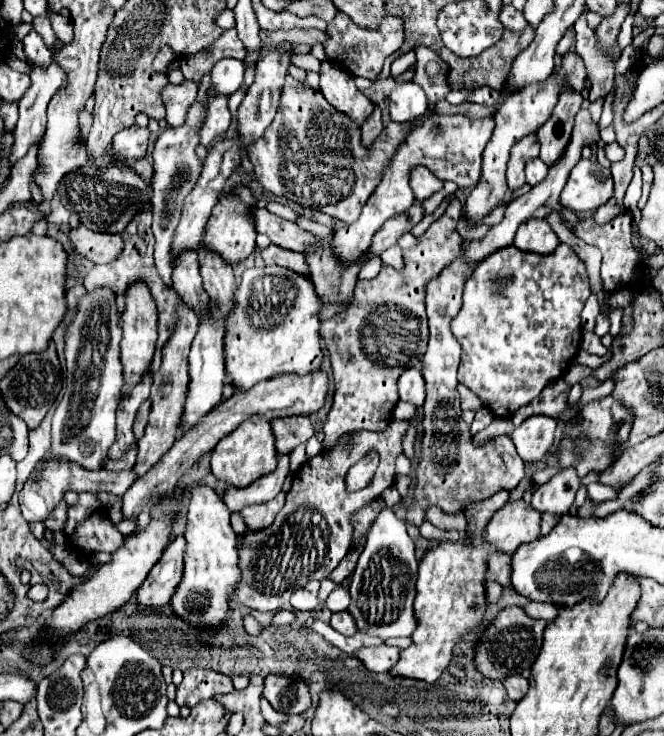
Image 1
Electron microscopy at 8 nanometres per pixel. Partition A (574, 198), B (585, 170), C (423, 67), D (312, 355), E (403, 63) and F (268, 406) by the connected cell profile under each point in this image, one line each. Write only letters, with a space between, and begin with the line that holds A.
A B
C
D
E
F

